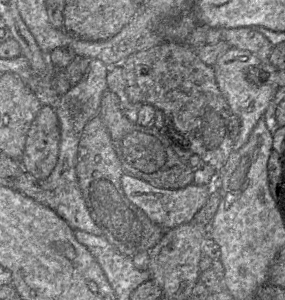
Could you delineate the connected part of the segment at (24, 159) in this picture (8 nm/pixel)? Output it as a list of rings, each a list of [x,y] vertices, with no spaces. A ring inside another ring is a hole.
[[[43,105],[27,133],[20,163],[26,172],[45,180],[55,168],[60,143],[59,119],[55,108]]]

